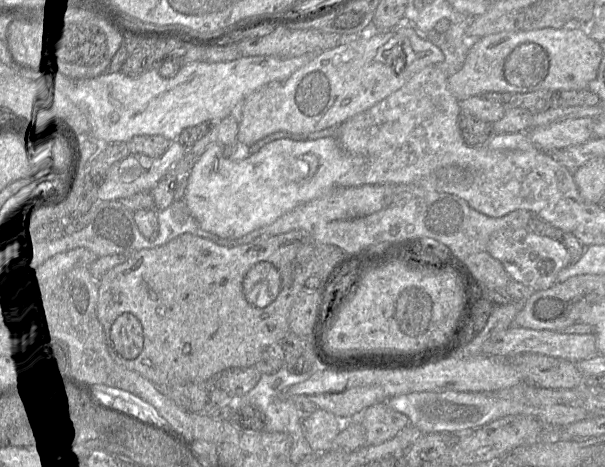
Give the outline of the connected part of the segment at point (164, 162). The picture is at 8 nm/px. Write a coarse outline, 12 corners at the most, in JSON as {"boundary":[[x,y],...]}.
{"boundary":[[178,140],[156,159],[129,154],[108,169],[98,200],[151,191],[183,155]]}

